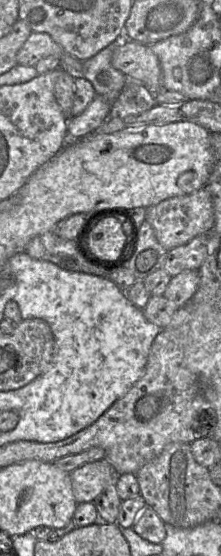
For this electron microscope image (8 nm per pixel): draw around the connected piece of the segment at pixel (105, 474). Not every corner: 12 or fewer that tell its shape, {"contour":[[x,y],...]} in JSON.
{"contour":[[103,458],[70,477],[77,503],[93,502],[117,474]]}

